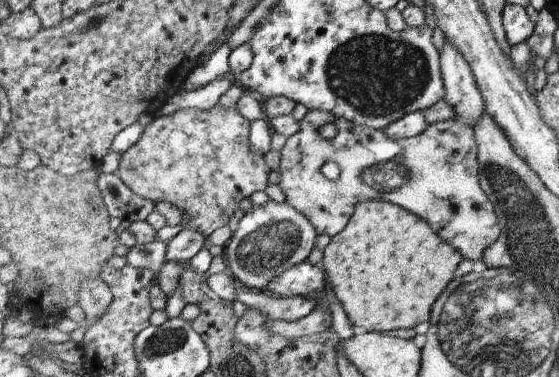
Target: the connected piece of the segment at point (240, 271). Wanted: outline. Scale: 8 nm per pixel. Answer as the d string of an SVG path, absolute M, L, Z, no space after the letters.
M270 200L261 206L254 205L238 222L238 227L224 247L224 257L227 271L250 290L266 289L276 276L296 264L306 262L314 249L316 229L313 222L288 202Z

